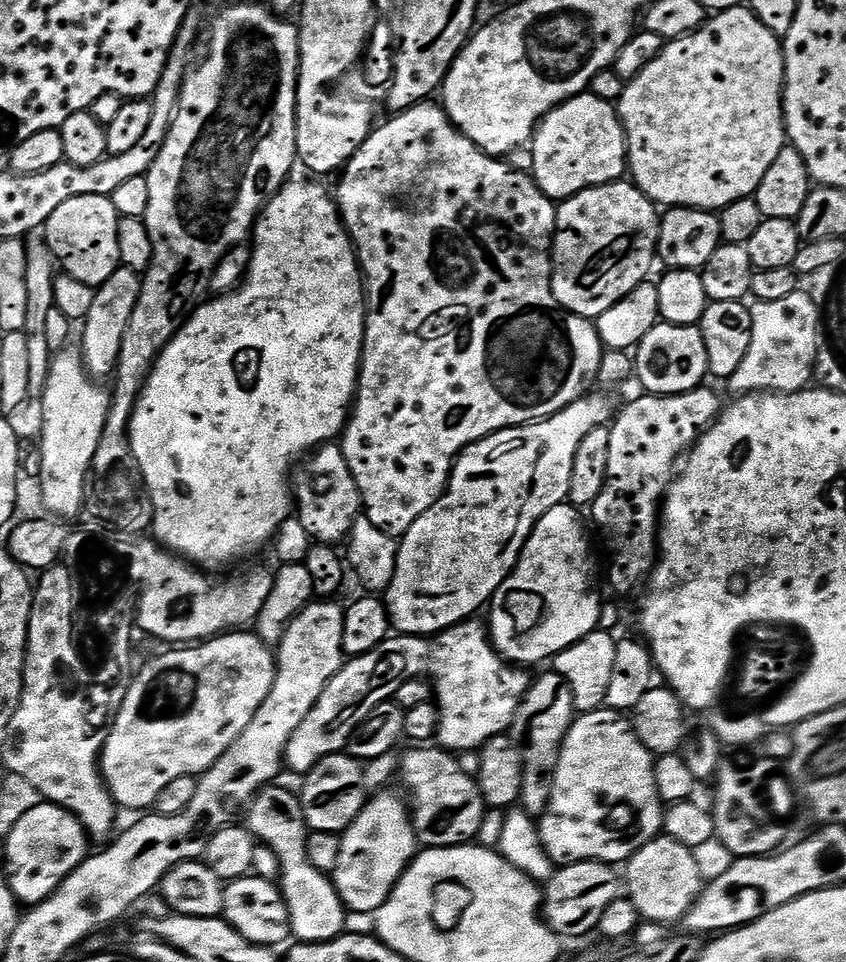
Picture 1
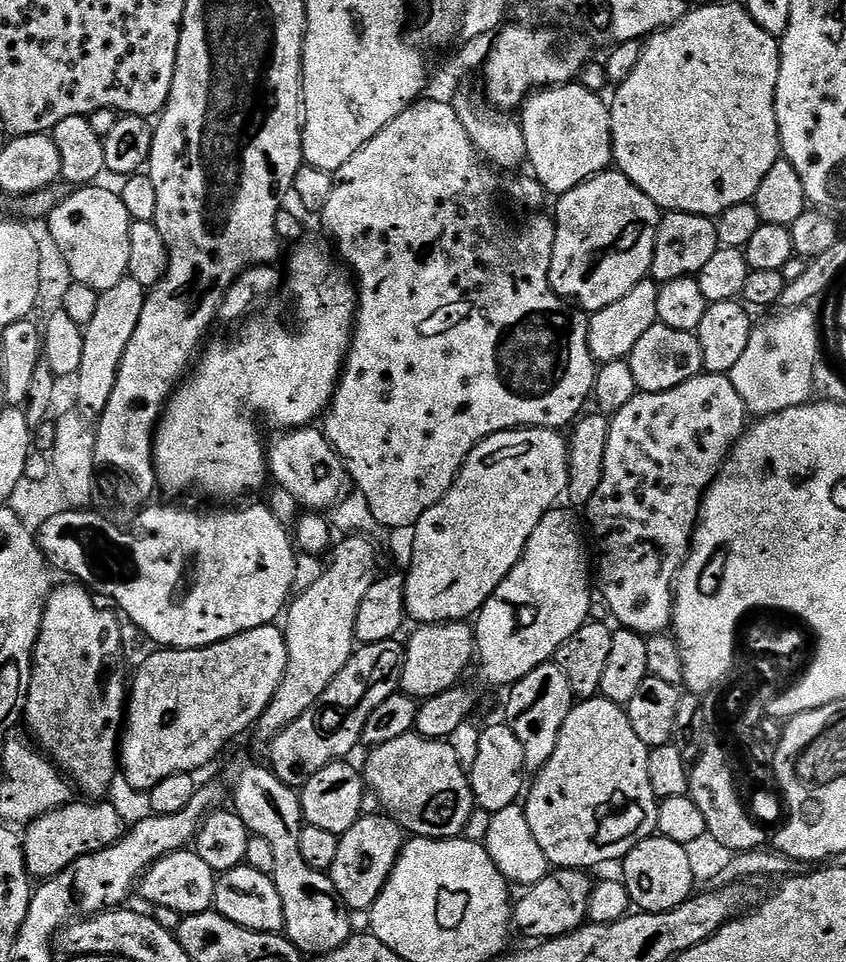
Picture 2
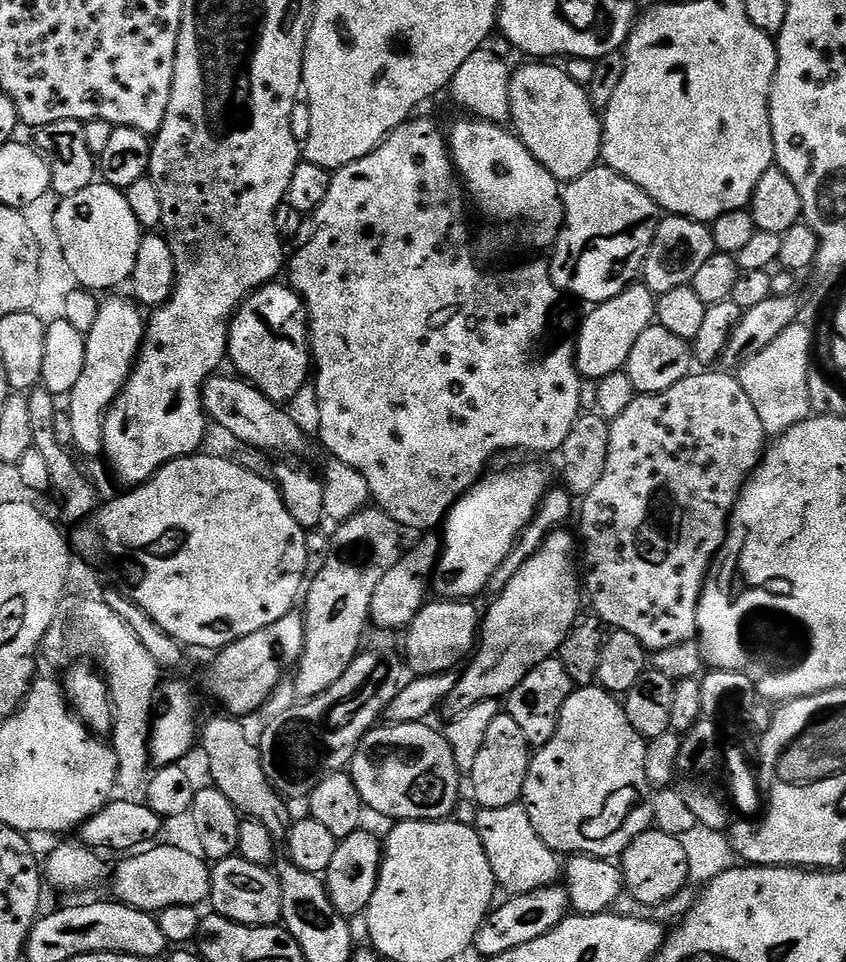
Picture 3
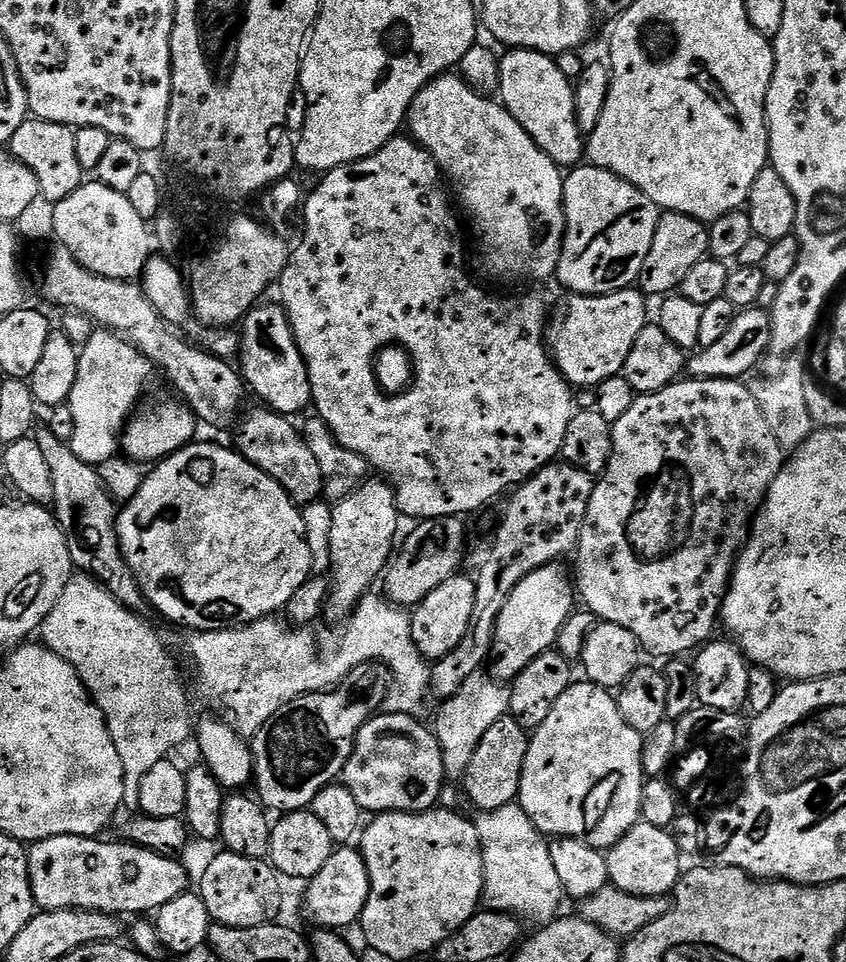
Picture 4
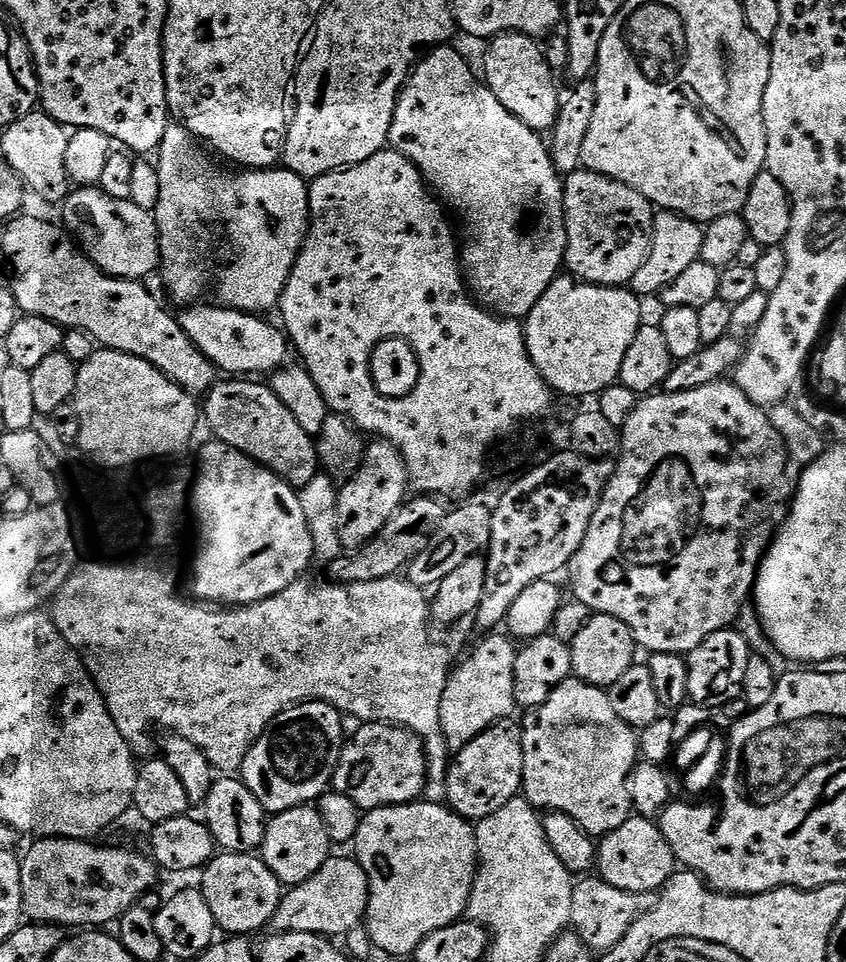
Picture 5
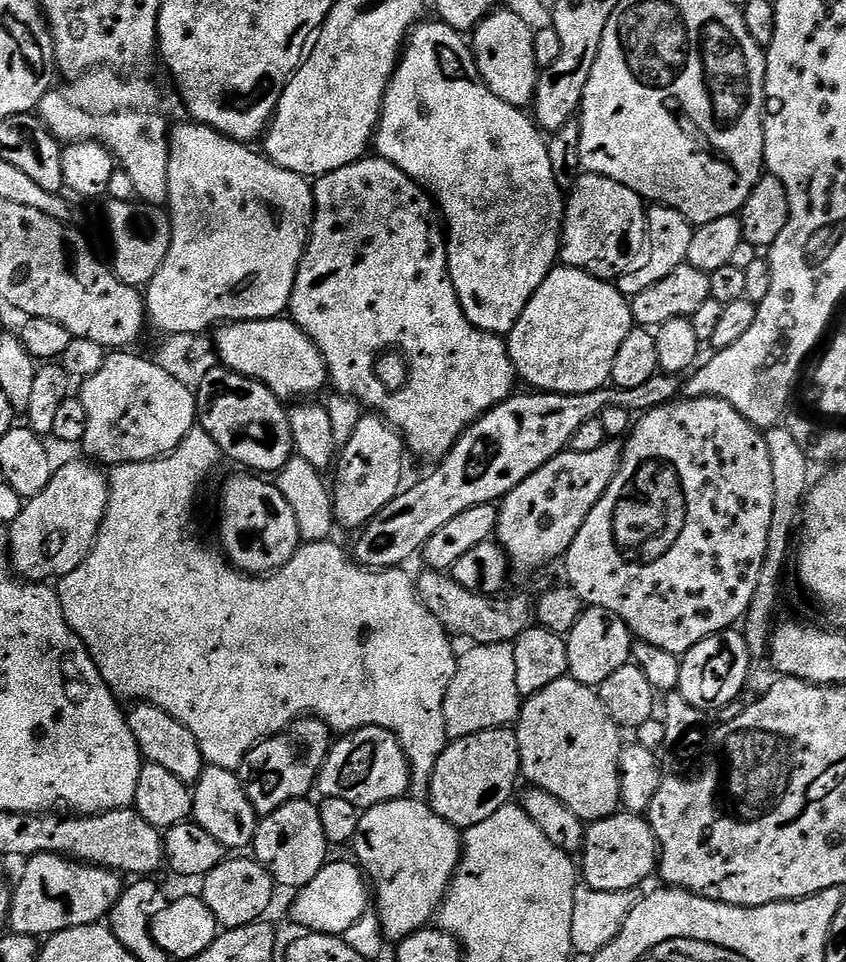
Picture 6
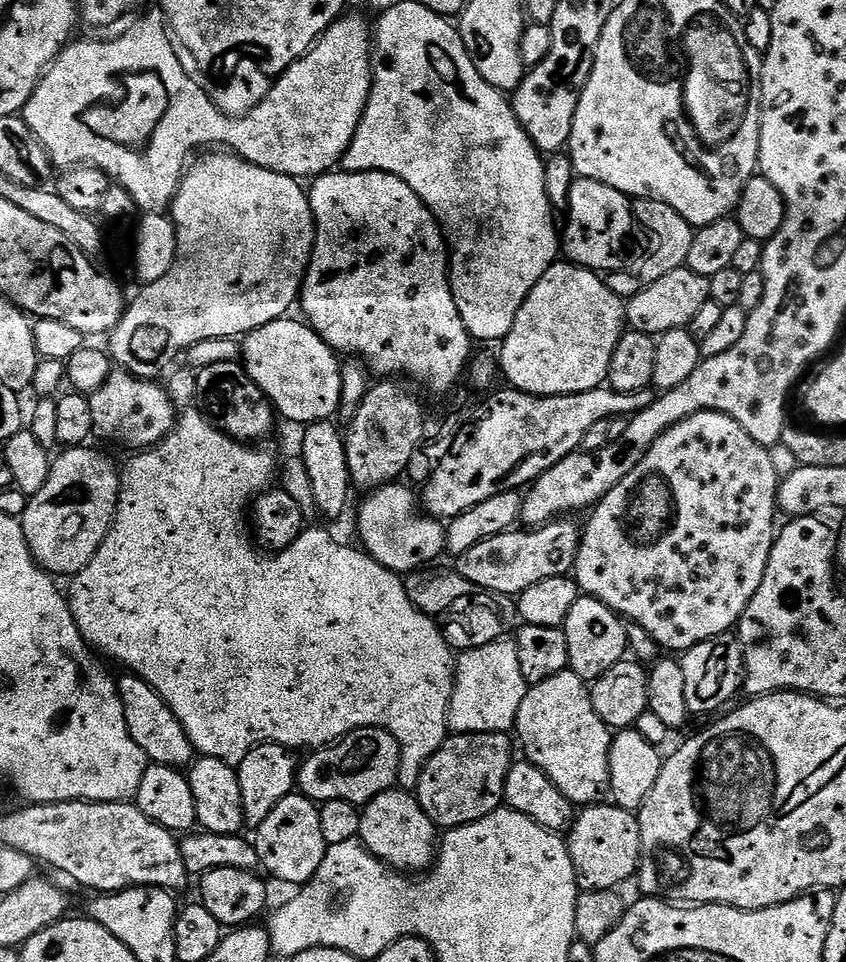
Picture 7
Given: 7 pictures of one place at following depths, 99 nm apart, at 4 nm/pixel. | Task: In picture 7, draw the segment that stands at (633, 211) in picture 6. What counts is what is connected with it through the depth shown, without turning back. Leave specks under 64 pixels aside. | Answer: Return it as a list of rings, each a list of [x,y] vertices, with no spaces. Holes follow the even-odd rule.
[[[576,178],[570,186],[566,215],[568,225],[562,228],[562,252],[571,263],[597,274],[627,272],[641,263],[640,240],[636,237],[638,225],[632,212],[632,200],[614,190],[614,186]]]

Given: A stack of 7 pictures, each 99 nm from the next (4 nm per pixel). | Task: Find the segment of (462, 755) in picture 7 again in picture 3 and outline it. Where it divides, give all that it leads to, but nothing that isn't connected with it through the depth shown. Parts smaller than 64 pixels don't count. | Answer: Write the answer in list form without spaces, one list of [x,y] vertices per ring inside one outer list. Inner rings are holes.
[[[501,714],[490,722],[490,730],[486,730],[486,739],[482,741],[482,750],[478,750],[478,759],[474,761],[474,770],[470,773],[472,780],[472,796],[477,800],[480,808],[497,808],[517,803],[524,795],[526,774],[532,761],[534,752],[526,742],[526,734],[518,727],[518,722],[506,714]]]

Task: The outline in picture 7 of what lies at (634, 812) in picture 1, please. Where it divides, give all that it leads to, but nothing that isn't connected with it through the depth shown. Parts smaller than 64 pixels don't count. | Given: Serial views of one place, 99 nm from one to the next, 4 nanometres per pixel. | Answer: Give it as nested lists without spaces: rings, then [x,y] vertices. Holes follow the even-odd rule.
[[[565,670],[559,672],[558,674],[554,674],[554,678],[546,678],[542,682],[538,682],[537,684],[531,685],[526,695],[522,698],[522,706],[518,706],[518,718],[516,719],[516,726],[514,729],[515,739],[518,741],[520,739],[520,744],[524,747],[524,753],[522,753],[523,759],[530,761],[534,766],[538,766],[538,770],[542,770],[546,774],[546,778],[550,778],[550,782],[554,782],[554,786],[558,786],[558,790],[562,790],[562,794],[566,794],[566,798],[571,802],[571,804],[577,806],[587,806],[590,804],[599,804],[601,801],[605,799],[610,793],[610,746],[612,745],[612,737],[614,735],[613,729],[609,728],[607,724],[602,722],[602,718],[598,718],[598,714],[594,710],[594,702],[592,701],[592,694],[589,688],[589,685],[585,682],[584,679],[581,678],[578,674],[574,674],[570,670]]]

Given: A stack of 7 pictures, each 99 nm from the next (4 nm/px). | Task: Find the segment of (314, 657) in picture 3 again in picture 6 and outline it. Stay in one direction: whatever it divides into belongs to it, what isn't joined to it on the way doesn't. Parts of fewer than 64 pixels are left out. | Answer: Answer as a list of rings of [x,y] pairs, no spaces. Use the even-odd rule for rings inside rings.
[[[379,414],[361,415],[350,442],[342,445],[334,464],[336,485],[331,485],[337,525],[363,529],[402,490],[406,445],[403,436]]]

